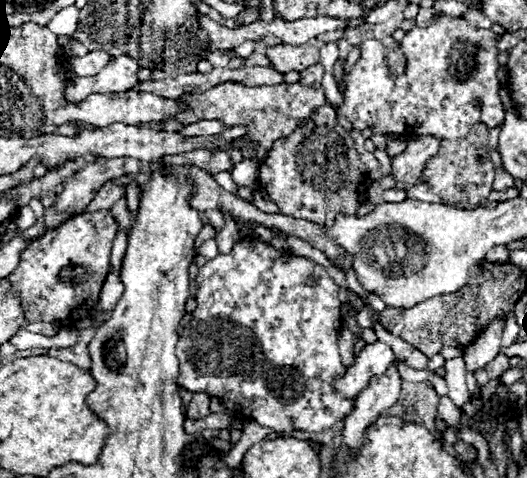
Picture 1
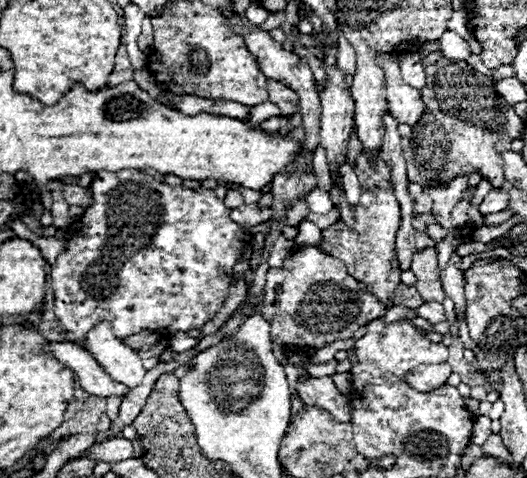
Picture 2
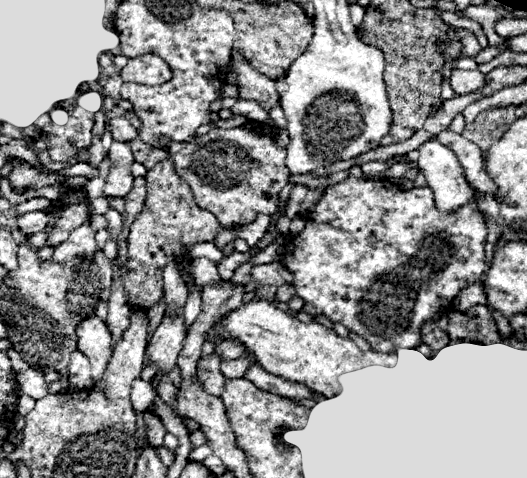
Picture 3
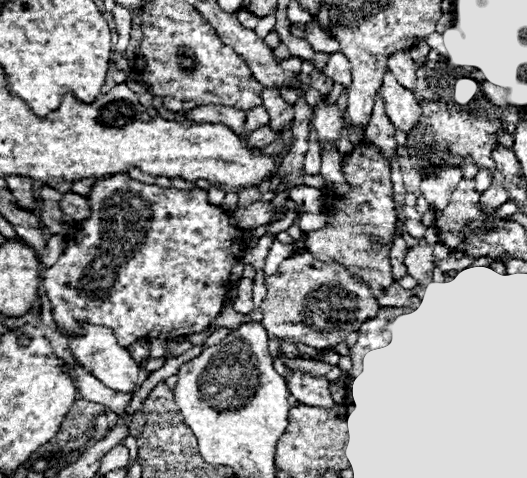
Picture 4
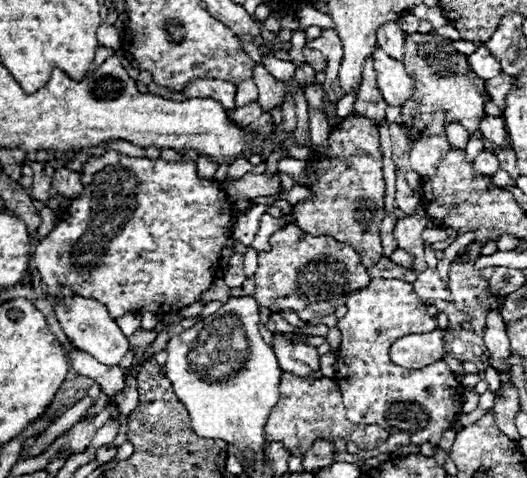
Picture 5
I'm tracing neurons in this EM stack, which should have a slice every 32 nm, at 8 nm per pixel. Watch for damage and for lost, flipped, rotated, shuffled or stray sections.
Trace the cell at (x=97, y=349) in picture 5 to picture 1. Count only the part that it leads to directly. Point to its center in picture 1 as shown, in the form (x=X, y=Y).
(x=374, y=360)

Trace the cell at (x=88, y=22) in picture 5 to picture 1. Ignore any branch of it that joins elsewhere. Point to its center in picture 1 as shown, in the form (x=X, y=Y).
(x=36, y=416)

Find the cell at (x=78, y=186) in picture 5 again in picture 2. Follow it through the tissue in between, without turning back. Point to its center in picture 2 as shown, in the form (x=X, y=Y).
(x=75, y=196)

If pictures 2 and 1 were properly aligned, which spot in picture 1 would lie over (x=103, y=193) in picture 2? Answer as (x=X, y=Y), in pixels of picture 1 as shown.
(x=199, y=377)

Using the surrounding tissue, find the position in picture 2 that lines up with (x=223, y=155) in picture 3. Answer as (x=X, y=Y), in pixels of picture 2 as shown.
(x=331, y=315)

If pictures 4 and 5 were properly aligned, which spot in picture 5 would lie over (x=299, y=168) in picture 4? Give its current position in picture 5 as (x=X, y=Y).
(x=289, y=141)

